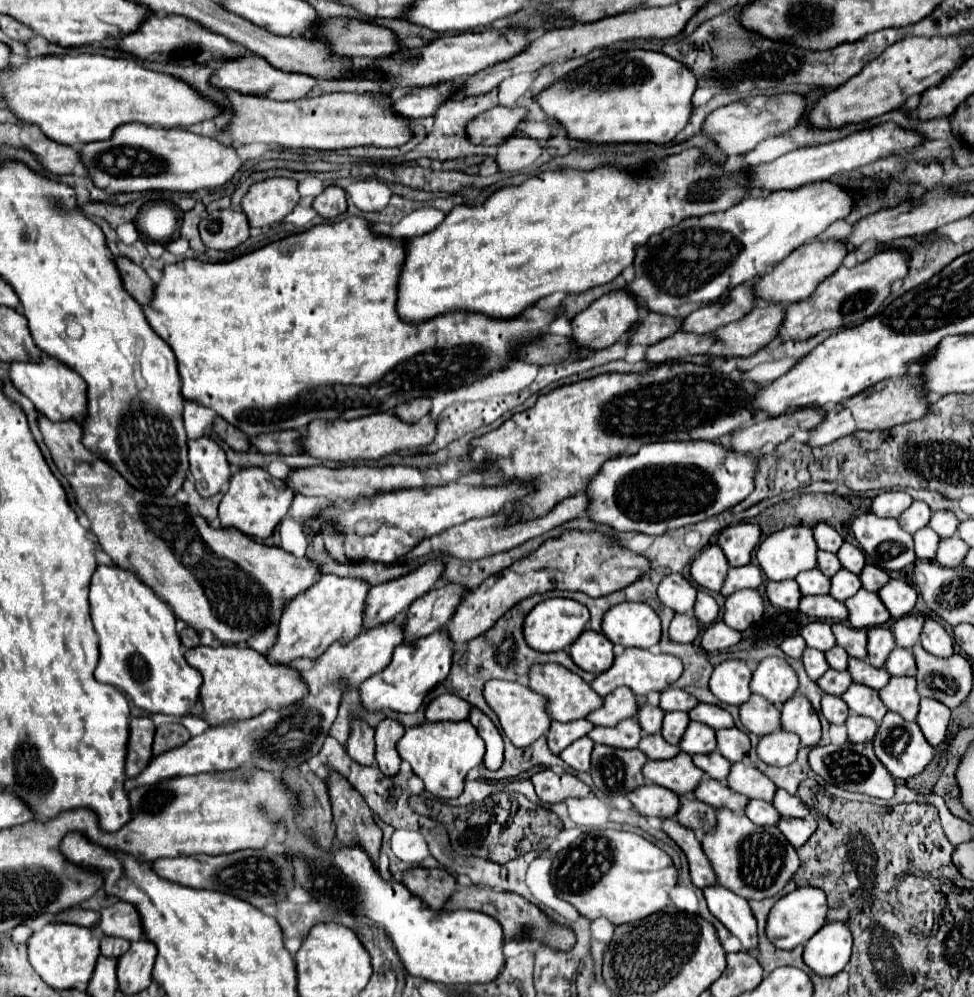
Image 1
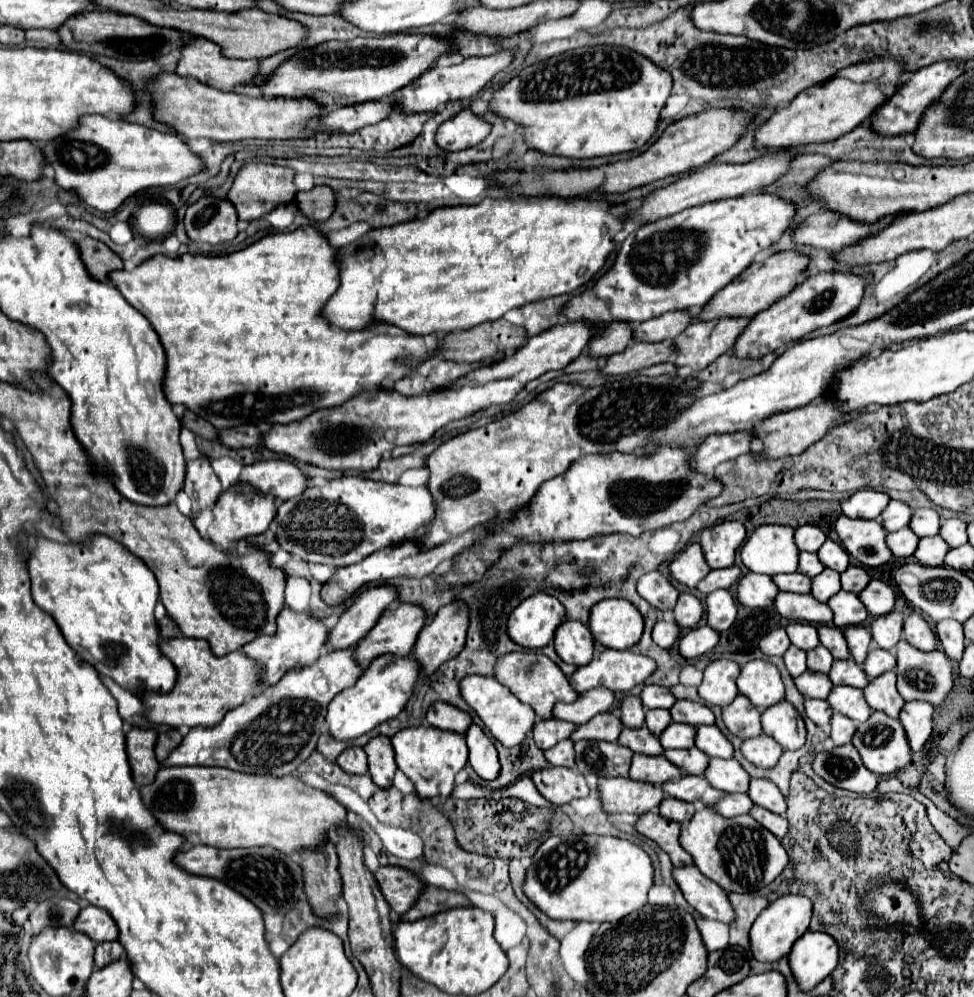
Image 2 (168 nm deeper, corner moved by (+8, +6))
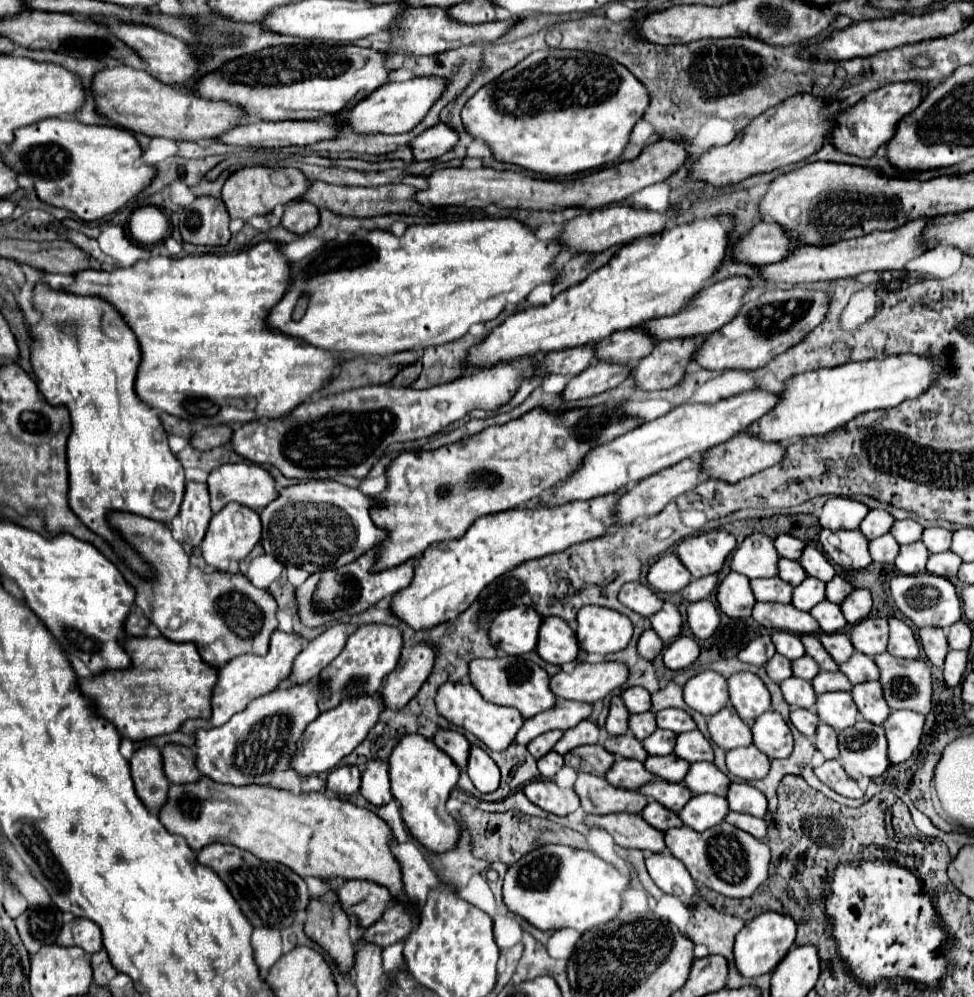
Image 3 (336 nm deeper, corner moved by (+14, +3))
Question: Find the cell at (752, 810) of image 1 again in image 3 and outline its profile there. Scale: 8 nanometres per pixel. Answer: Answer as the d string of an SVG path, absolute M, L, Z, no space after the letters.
M694 795L684 809L678 813L686 827L694 827L694 831L706 831L720 823L728 813L726 799L718 795Z

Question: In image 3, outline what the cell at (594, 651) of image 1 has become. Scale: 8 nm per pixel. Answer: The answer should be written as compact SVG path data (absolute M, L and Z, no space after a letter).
M544 617L538 631L538 655L546 663L564 665L578 655L578 641L572 627L560 617Z

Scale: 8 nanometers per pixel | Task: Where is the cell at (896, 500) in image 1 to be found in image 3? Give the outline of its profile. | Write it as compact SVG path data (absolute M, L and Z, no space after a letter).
M830 497L822 507L818 521L824 529L830 529L830 531L858 529L866 513L868 513L868 507L862 505L860 501L854 501L848 497Z

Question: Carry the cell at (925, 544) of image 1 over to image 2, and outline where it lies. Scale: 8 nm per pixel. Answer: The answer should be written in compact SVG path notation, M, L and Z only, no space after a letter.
M902 528L892 534L888 534L888 548L892 548L892 554L898 558L908 558L916 552L920 538L912 532L912 528Z

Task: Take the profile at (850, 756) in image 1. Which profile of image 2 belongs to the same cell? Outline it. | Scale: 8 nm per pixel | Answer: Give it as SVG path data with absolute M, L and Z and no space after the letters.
M852 744L834 746L832 752L818 752L814 756L812 770L832 786L858 794L872 794L878 786L878 776L864 766Z

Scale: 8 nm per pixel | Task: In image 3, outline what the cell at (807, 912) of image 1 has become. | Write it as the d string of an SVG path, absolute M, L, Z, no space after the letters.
M768 911L768 913L754 917L736 935L734 965L736 965L738 973L748 979L770 973L782 961L782 957L788 953L788 949L794 945L794 937L796 937L796 923L788 915Z

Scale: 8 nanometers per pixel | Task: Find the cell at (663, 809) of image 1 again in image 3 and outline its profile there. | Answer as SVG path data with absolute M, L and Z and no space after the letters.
M578 773L574 791L580 797L582 809L590 815L608 815L608 813L640 813L646 807L646 797L640 791L628 791L606 783L604 777L590 773Z

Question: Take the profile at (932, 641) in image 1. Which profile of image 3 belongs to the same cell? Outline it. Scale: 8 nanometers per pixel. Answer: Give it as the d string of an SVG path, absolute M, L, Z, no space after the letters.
M890 617L888 625L890 625L888 653L894 657L902 657L902 659L916 659L920 653L920 645L918 645L912 629L896 617Z

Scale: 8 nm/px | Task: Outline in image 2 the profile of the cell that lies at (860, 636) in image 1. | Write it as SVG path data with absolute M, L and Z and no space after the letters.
M818 626L818 636L820 636L820 644L826 646L834 658L850 658L848 652L848 644L844 638L844 632L836 626Z

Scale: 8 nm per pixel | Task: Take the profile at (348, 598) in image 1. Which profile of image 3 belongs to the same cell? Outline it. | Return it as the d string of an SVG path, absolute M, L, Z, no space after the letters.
M274 631L272 639L270 639L270 651L268 651L266 657L260 657L260 655L240 655L238 659L232 659L222 669L218 669L218 681L216 681L216 685L212 689L212 717L210 719L190 719L190 721L184 721L180 731L188 733L188 735L196 735L200 729L212 729L212 727L224 725L234 713L246 709L246 705L252 699L262 697L262 695L274 691L278 687L278 683L284 681L290 675L290 667L294 663L294 657L300 651L302 651L300 637L296 633Z

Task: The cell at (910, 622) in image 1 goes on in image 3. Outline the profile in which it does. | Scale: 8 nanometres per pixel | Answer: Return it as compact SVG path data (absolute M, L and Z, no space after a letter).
M864 619L854 625L850 633L850 641L856 651L874 657L882 651L886 651L888 643L888 627L886 619Z

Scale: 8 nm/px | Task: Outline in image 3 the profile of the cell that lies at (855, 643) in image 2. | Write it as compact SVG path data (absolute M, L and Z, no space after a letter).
M820 633L818 635L822 647L830 653L830 657L836 661L836 663L844 663L846 659L850 659L850 655L854 653L854 647L850 643L850 639L844 635L844 633Z

